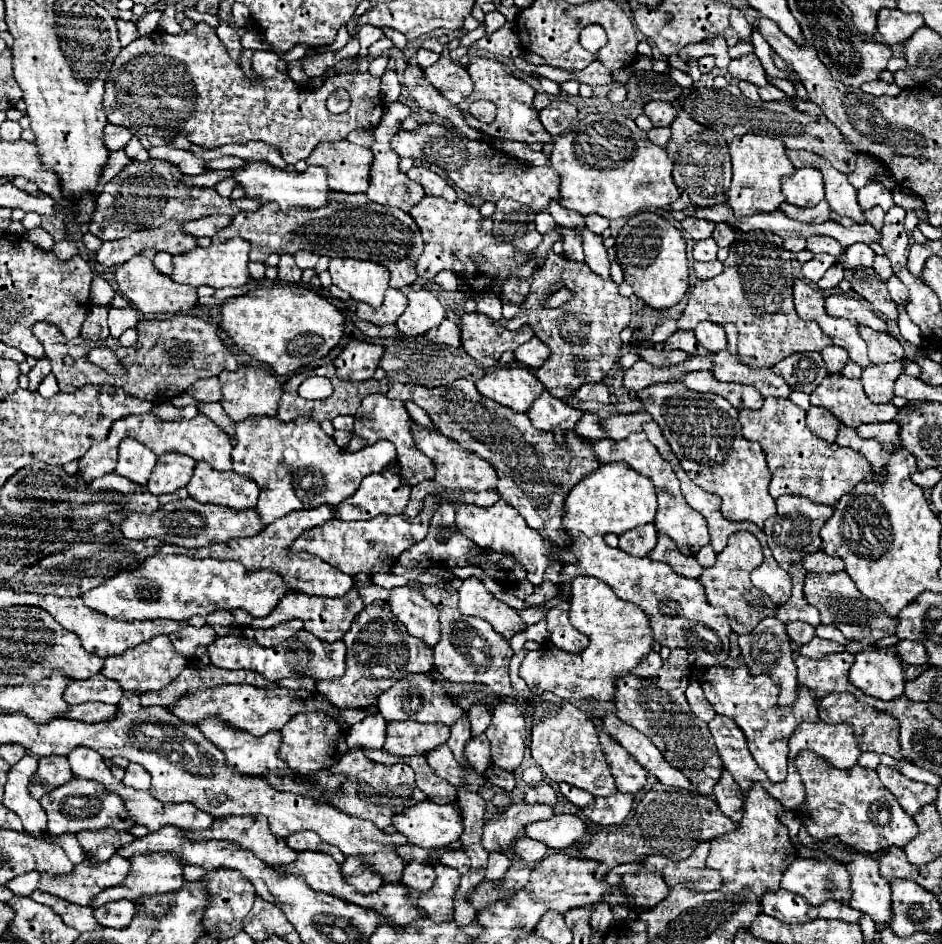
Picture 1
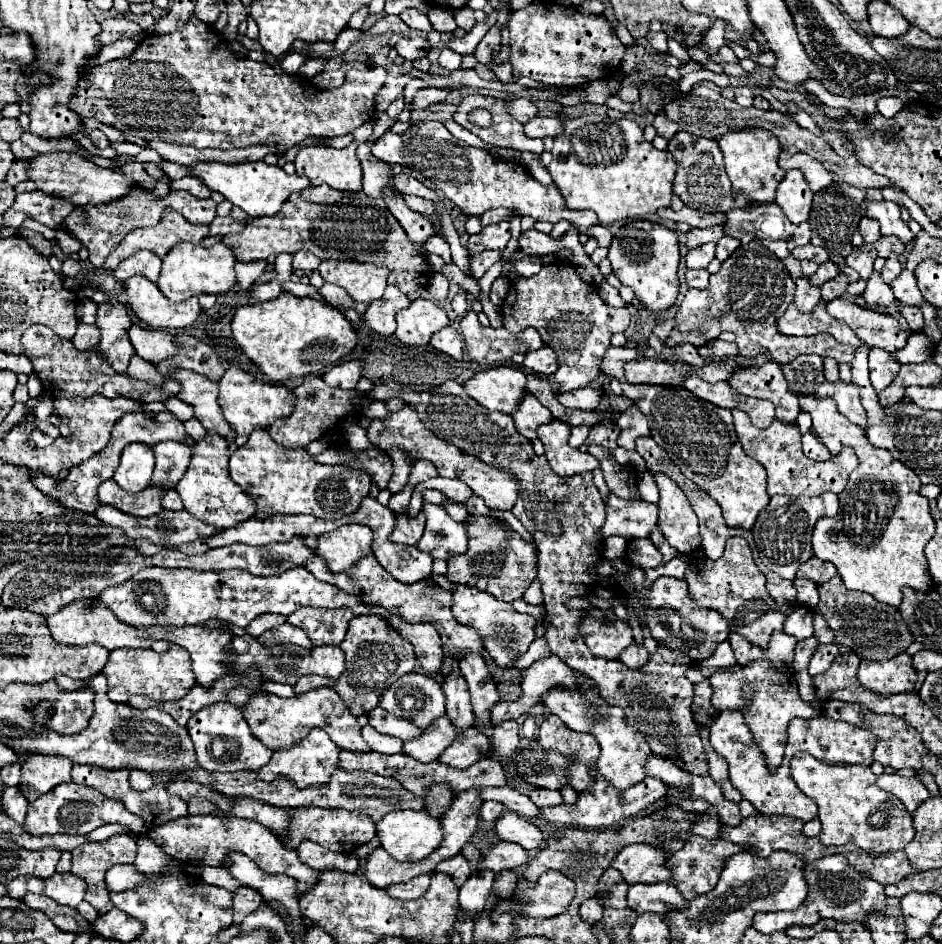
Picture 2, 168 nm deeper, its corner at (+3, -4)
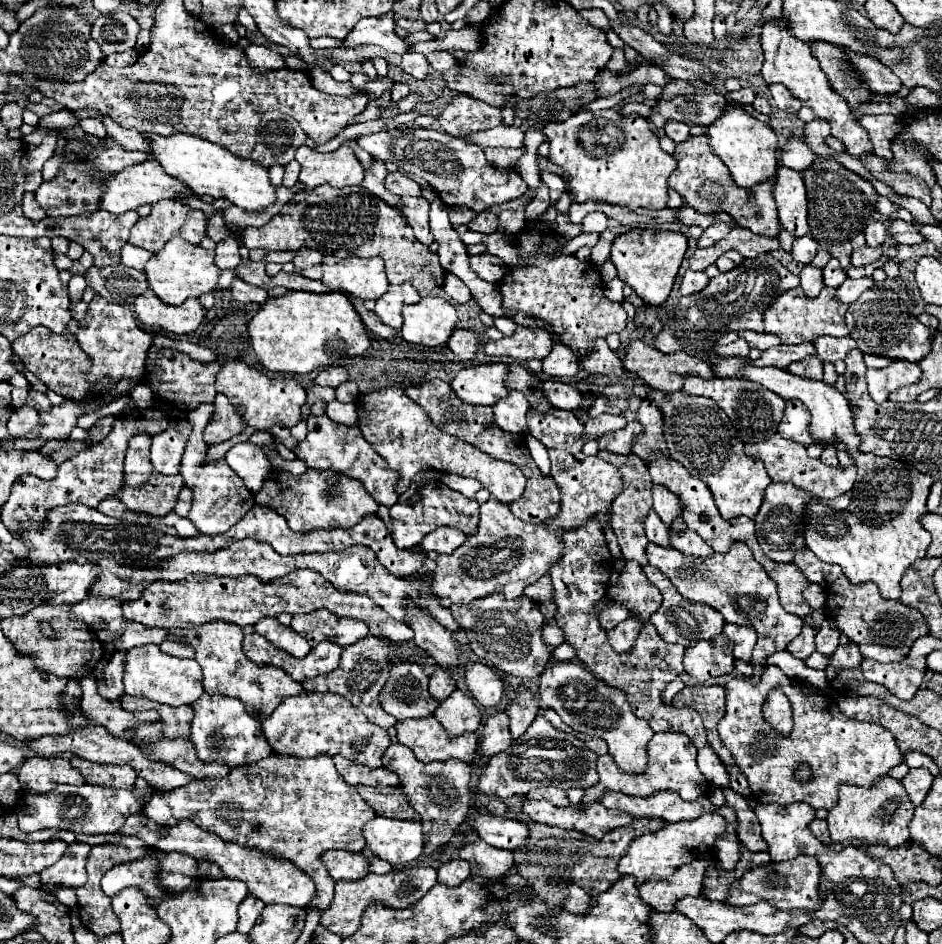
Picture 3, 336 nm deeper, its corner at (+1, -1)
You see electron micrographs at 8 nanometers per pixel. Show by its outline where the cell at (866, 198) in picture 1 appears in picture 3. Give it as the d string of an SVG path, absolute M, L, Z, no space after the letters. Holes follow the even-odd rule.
M900 219L890 223L890 233L898 243L904 243L904 245L916 245L916 243L924 241L924 237L920 235L920 231L914 225L904 223Z

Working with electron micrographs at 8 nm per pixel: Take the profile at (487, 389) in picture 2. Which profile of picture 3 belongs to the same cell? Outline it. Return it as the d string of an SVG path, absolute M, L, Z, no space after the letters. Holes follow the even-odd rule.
M484 363L484 365L474 365L474 367L464 367L452 381L450 387L456 393L456 397L464 403L470 405L494 405L494 401L506 397L508 389L504 385L506 379L506 363Z

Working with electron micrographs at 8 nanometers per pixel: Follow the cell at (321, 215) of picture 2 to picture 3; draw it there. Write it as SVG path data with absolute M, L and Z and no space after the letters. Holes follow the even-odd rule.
M322 185L306 193L298 193L282 211L262 227L246 227L242 243L248 249L264 251L298 251L310 247L322 255L336 257L382 257L388 269L388 281L398 285L410 281L420 293L442 287L444 269L438 255L422 245L412 229L402 221L398 209L384 203L380 197L358 187L330 187Z

